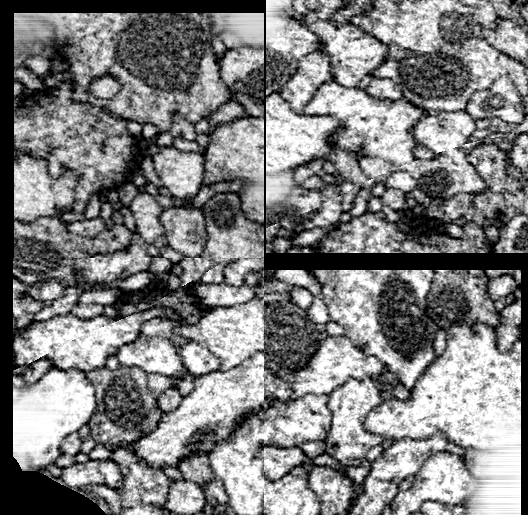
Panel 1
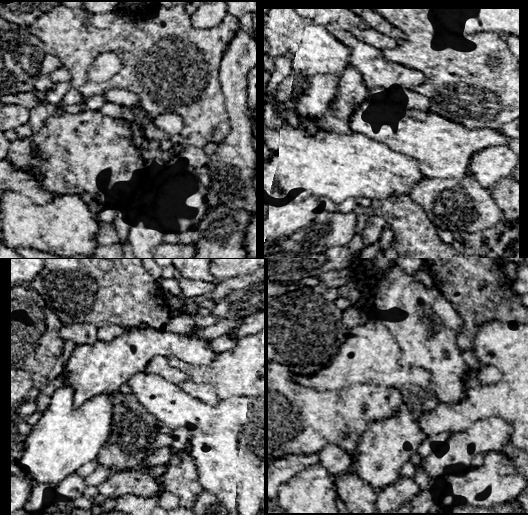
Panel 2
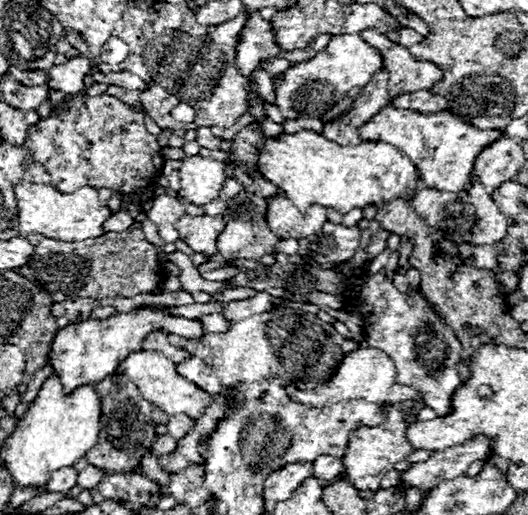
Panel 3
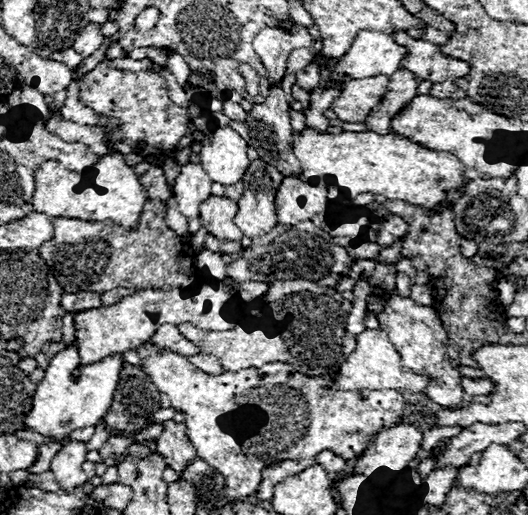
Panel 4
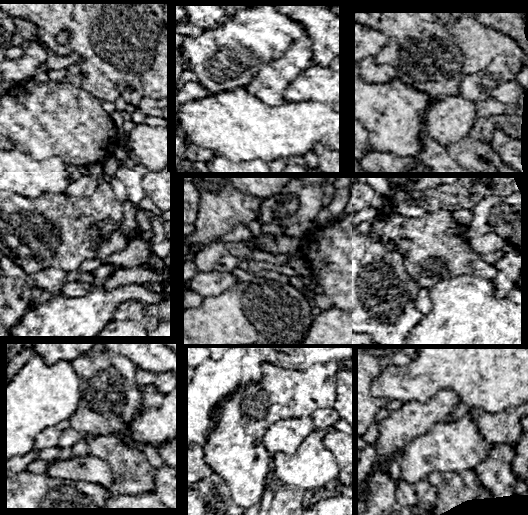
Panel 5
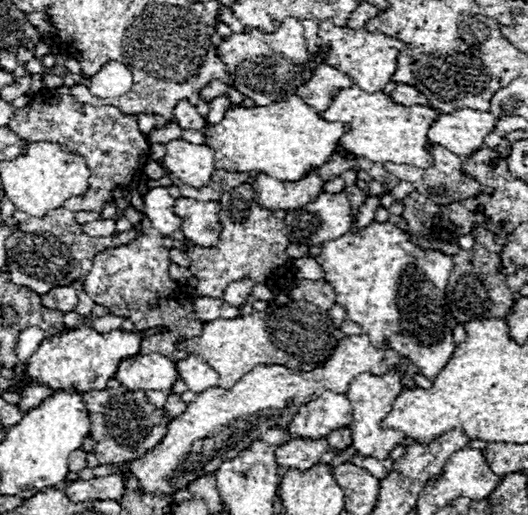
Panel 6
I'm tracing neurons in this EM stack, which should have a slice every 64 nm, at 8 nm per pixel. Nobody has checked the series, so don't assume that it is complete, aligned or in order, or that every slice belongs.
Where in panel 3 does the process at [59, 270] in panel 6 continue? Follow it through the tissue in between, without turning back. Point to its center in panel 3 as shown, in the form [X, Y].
[112, 266]

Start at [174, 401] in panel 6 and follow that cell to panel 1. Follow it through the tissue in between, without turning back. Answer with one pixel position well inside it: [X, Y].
[171, 398]

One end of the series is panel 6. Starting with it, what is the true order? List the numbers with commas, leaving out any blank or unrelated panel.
6, 1, 5, 3, 2, 4

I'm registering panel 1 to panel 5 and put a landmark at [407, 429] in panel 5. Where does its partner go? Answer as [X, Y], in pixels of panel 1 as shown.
[401, 465]

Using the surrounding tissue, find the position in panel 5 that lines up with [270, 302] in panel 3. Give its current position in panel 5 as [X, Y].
[244, 271]

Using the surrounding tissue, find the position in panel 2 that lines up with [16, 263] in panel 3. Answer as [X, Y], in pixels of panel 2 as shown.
[23, 275]

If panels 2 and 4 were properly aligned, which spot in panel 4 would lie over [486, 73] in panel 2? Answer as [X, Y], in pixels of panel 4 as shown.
[522, 60]

